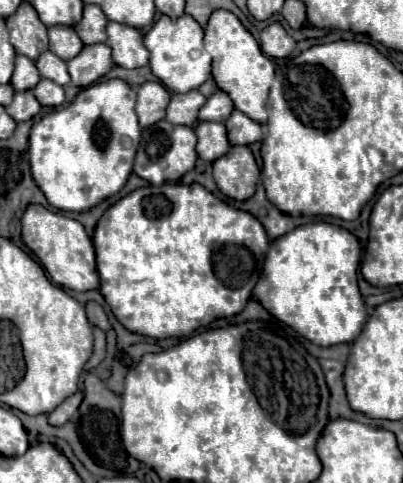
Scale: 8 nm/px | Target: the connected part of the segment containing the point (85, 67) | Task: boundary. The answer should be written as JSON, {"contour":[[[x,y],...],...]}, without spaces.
{"contour":[[[85,45],[77,57],[67,61],[67,69],[71,75],[71,85],[75,87],[89,87],[97,79],[109,73],[113,67],[111,59],[111,49],[103,45]]]}

